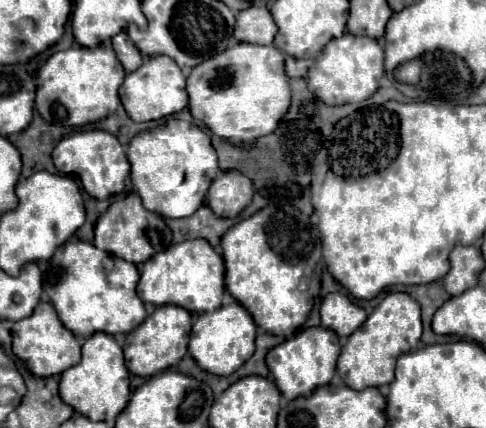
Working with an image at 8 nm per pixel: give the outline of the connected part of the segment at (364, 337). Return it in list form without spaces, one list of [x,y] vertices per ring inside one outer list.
[[[390,292],[368,316],[368,320],[342,346],[342,354],[338,358],[340,378],[350,388],[356,390],[390,384],[398,354],[414,350],[418,346],[420,334],[422,334],[422,322],[418,302],[404,292]]]

